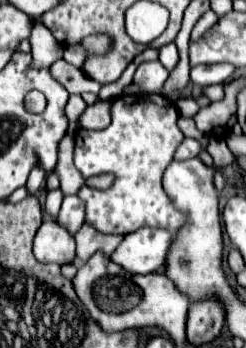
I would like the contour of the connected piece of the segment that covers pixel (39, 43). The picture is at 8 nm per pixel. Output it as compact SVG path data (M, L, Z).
M41 23L33 27L29 41L31 41L31 57L33 57L31 67L35 69L51 67L57 59L61 59L61 45L55 41L51 31Z

